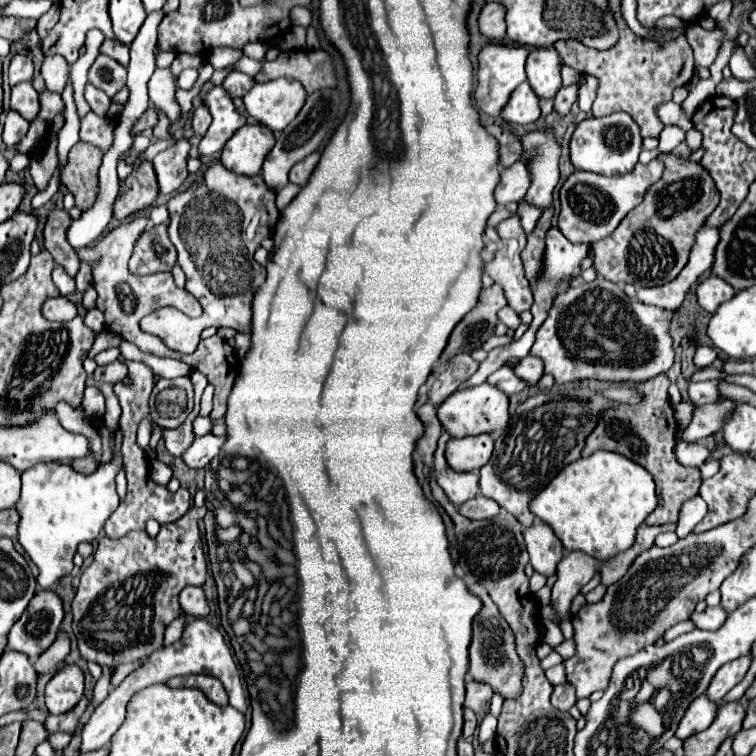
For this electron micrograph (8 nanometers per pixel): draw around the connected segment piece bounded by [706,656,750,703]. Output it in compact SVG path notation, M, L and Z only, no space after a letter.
M742 656L742 658L736 658L728 664L724 664L712 678L712 682L706 690L708 698L716 703L720 702L724 696L736 686L744 674L748 672L748 666L750 666L750 656Z

